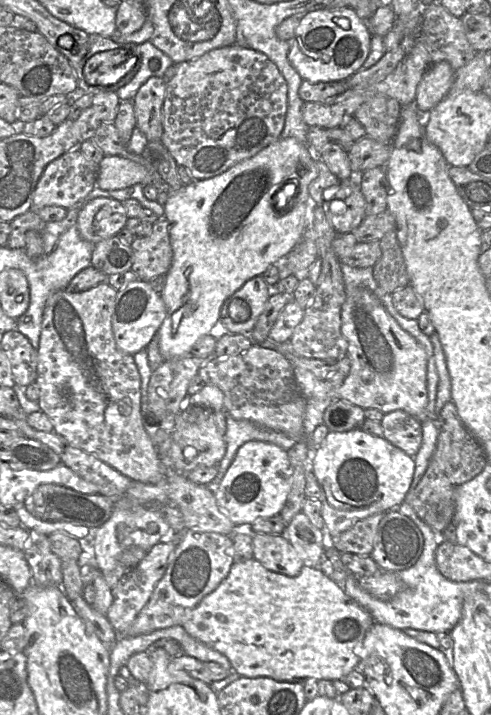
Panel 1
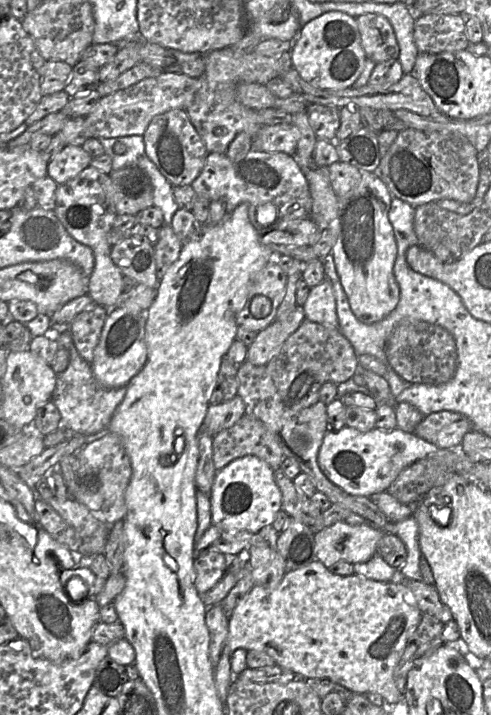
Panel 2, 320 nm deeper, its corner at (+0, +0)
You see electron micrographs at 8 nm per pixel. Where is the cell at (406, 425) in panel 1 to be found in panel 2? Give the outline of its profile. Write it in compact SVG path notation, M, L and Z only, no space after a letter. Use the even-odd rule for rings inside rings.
M440 411L425 416L416 426L414 434L439 448L459 446L466 433L473 430L471 422L463 415Z

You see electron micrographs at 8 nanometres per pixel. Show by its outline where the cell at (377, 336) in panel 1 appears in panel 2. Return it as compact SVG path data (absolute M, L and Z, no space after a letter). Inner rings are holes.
M363 172L360 183L338 198L338 210L329 227L336 236L331 254L350 307L364 324L387 317L398 305L400 288L393 267L397 257L394 231L388 219L392 194L374 172Z

